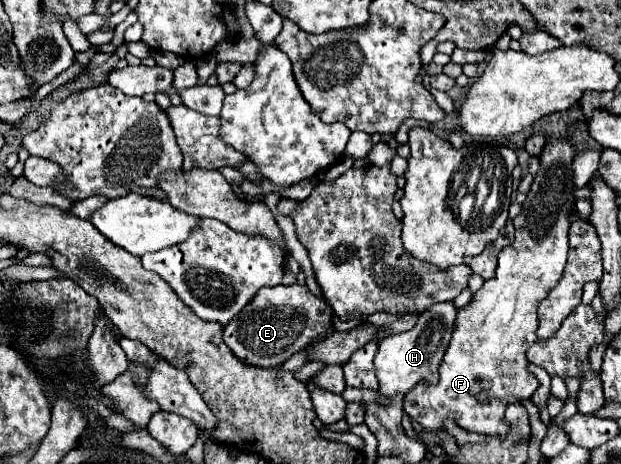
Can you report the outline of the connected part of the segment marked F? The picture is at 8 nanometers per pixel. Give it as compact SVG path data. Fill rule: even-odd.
M554 139L540 155L540 171L534 177L532 189L522 205L522 213L514 219L516 227L516 239L510 247L502 249L498 255L498 269L496 277L486 281L482 289L476 293L476 297L458 311L456 317L456 329L452 333L452 341L448 345L448 351L440 365L440 383L438 385L416 385L404 395L404 413L408 413L414 421L420 423L424 429L420 433L420 441L426 447L440 445L440 439L434 435L442 429L442 421L446 417L456 419L460 427L482 433L482 435L502 435L508 433L508 425L504 423L504 407L508 403L528 399L534 395L534 391L540 387L538 379L526 369L528 359L526 351L536 341L536 307L538 303L550 293L550 289L560 281L564 265L566 265L566 253L568 253L568 213L574 207L576 199L572 197L574 183L572 183L572 159L574 151L566 141Z

